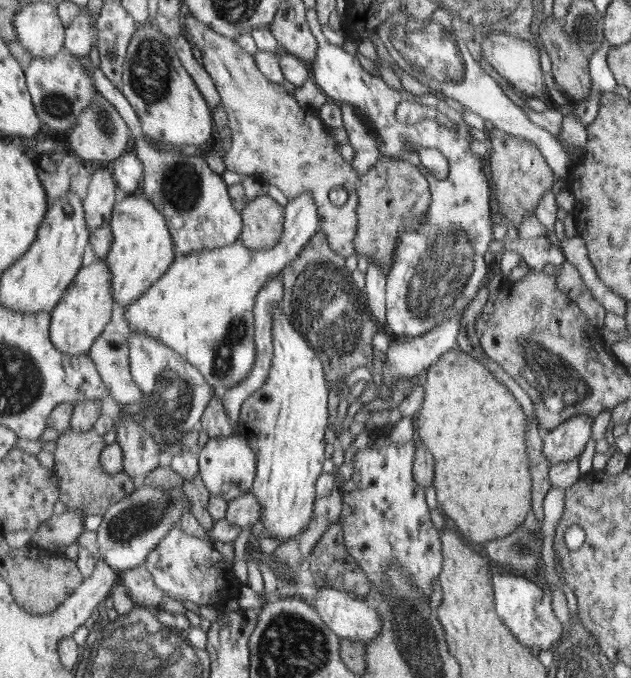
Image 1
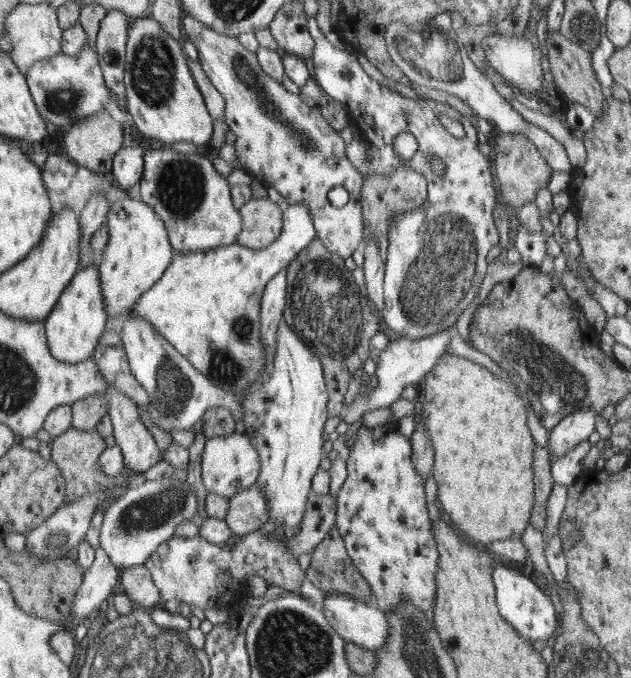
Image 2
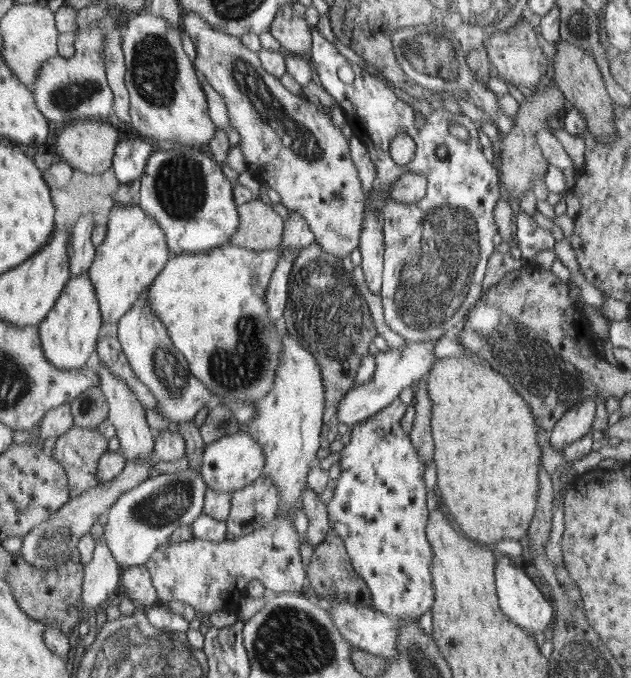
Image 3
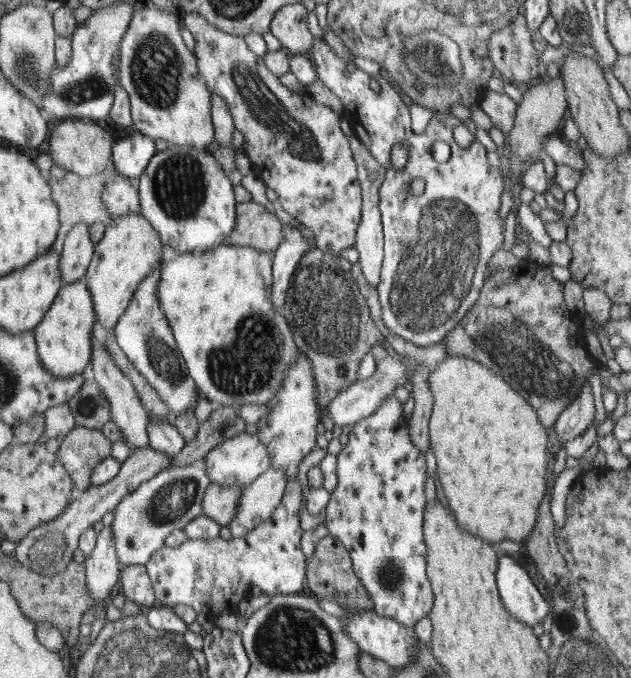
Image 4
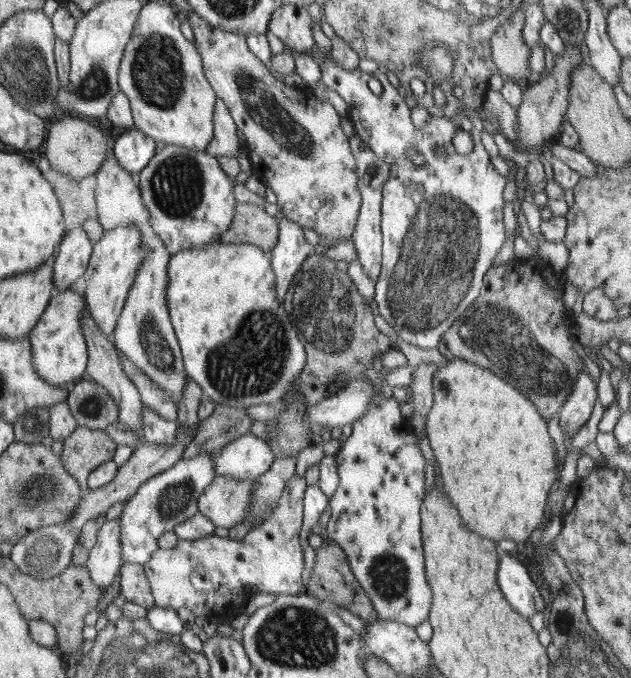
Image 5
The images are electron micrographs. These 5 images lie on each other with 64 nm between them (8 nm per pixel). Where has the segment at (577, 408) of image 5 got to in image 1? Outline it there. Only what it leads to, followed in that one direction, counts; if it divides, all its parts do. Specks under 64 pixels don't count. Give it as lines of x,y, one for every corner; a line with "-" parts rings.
573,415
550,431
543,432
542,455
552,465
574,461
585,449
592,434
594,418

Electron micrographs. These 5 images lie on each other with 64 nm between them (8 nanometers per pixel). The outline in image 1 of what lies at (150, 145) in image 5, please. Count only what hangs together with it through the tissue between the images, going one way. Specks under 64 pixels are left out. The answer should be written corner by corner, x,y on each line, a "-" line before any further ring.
128,149
112,164
113,177
116,184
124,192
124,196
134,195
134,192
142,187
143,161
138,157
135,149

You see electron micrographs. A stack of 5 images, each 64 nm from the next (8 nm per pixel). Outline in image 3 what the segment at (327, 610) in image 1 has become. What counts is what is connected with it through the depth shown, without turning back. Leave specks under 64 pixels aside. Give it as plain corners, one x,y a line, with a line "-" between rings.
346,601
330,602
329,611
339,631
350,641
352,646
356,646
387,661
398,660
396,648
399,633
398,619
389,617
374,606
365,607

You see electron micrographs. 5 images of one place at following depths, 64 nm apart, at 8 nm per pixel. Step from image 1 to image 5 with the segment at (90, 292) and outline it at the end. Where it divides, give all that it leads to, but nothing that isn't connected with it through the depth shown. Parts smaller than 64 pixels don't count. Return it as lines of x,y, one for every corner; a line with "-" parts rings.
70,287
64,291
57,291
48,303
42,319
28,334
35,371
51,385
71,388
72,384
87,370
90,354
87,352
87,341
83,335
83,316
86,310
85,292
82,293

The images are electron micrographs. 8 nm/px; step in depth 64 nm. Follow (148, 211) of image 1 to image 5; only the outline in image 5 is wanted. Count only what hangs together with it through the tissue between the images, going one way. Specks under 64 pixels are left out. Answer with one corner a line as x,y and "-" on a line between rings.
118,227
105,230
102,238
94,244
91,261
87,266
87,271
83,274
86,281
85,296
88,313
104,333
114,334
143,262
143,240
138,227

